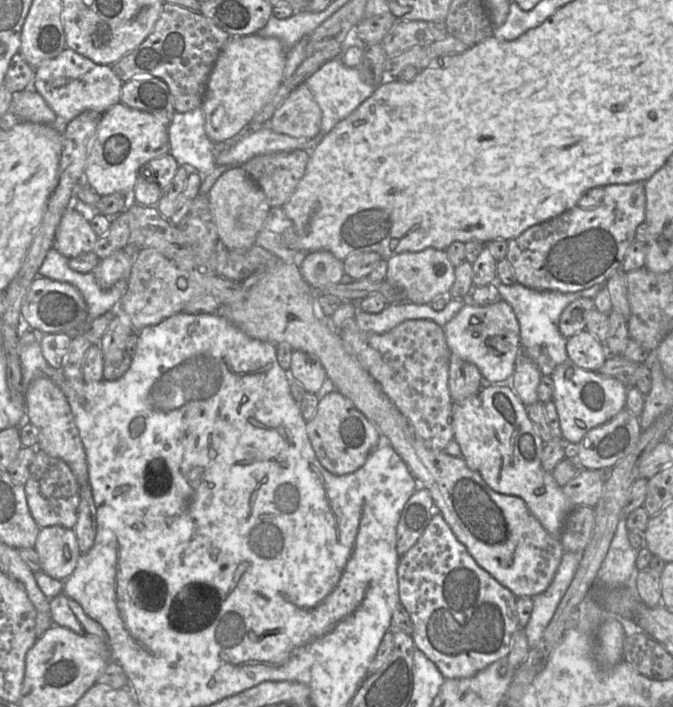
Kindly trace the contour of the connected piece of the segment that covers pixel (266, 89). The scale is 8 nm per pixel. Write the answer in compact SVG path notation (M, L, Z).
M259 34L231 37L220 51L209 76L202 102L205 132L210 140L221 143L239 133L269 101L283 80L286 51L278 38Z

